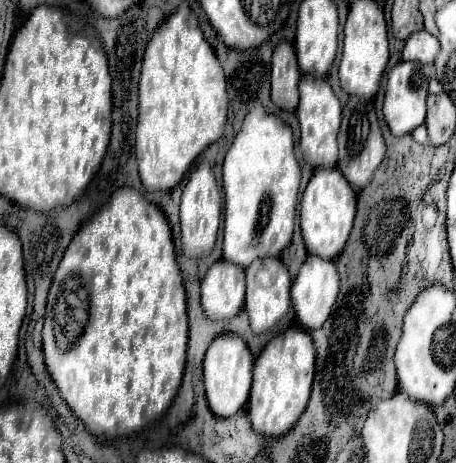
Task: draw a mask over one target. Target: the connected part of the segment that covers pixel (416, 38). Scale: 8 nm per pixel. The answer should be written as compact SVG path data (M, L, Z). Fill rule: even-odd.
M421 30L415 32L407 38L405 48L403 48L403 60L413 60L413 62L421 62L421 64L433 64L435 56L439 52L439 42L435 36L431 36L429 32Z

